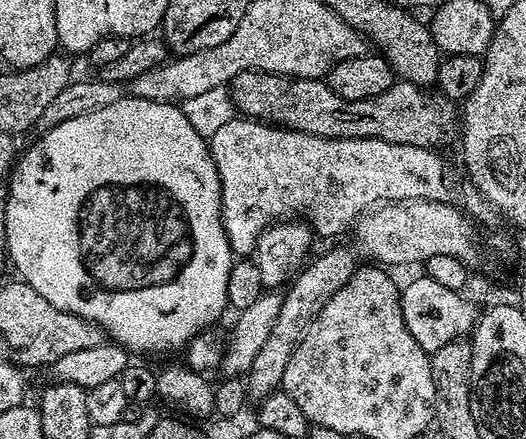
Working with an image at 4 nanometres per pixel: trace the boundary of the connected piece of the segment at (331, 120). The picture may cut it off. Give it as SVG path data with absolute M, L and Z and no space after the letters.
M251 71L236 75L229 86L235 110L247 119L273 123L317 137L355 137L380 139L412 147L437 150L460 133L460 109L440 92L401 79L388 91L372 95L372 99L340 99L327 87L325 80L312 77L291 79L277 73Z

